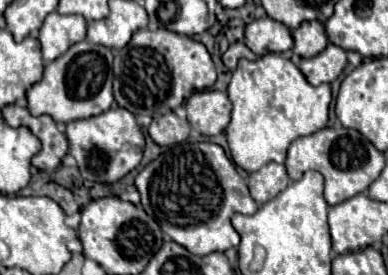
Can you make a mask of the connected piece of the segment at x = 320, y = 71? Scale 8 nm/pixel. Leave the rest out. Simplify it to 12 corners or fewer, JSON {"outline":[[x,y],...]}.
{"outline":[[329,44],[319,56],[299,58],[309,84],[333,82],[347,66],[343,48]]}

